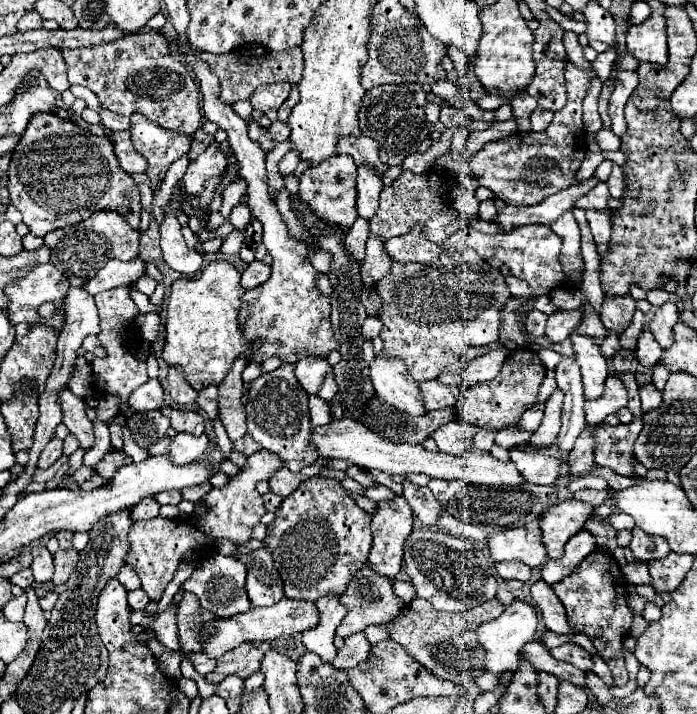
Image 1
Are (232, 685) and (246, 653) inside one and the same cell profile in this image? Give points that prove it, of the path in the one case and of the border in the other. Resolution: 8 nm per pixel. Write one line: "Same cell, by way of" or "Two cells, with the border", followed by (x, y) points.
Two cells, with the border (217, 685), (230, 675), (237, 675), (239, 678), (245, 679)

